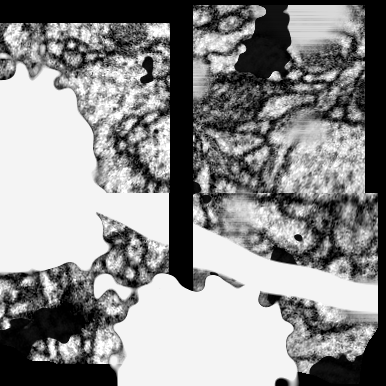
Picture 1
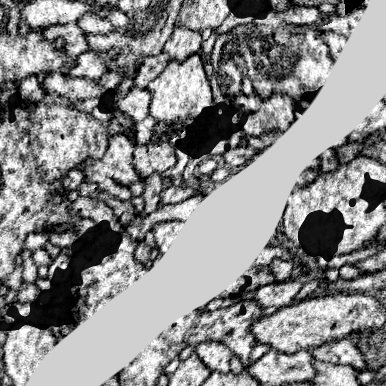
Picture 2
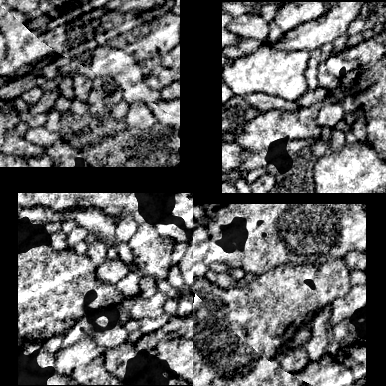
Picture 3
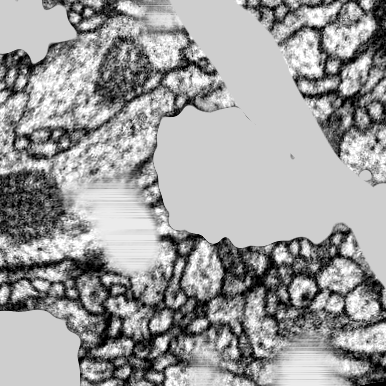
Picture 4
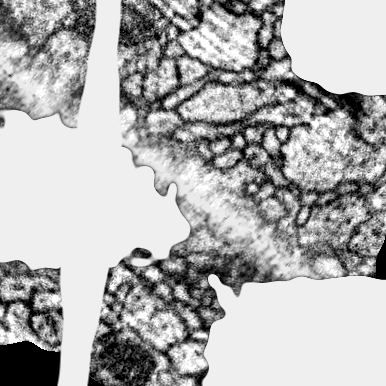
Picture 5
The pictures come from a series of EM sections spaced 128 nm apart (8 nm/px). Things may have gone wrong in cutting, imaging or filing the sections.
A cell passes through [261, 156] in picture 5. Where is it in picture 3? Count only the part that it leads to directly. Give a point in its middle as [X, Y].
[71, 35]

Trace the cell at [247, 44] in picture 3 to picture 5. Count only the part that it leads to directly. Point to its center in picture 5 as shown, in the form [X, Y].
[181, 23]

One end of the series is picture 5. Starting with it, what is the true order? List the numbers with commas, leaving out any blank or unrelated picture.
5, 3, 4, 1, 2

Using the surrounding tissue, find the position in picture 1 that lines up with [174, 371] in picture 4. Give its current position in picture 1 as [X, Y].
[106, 325]

